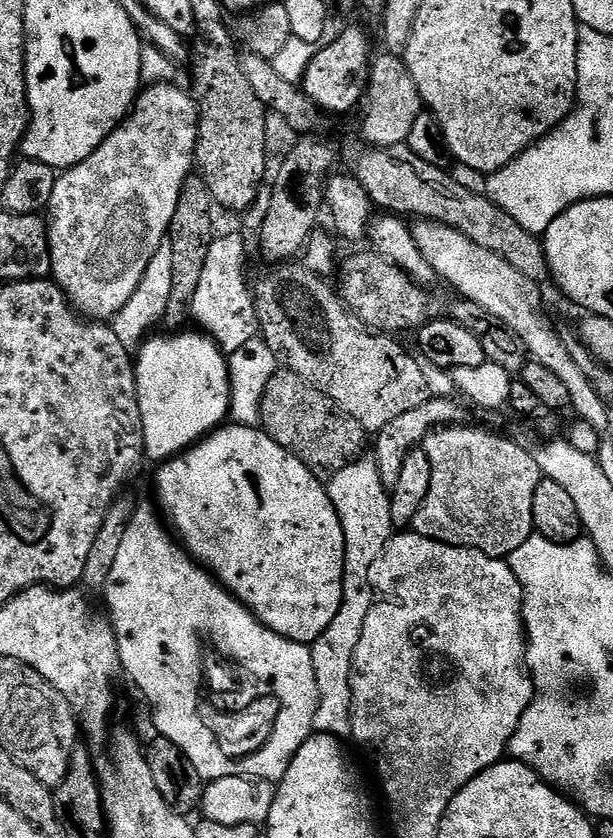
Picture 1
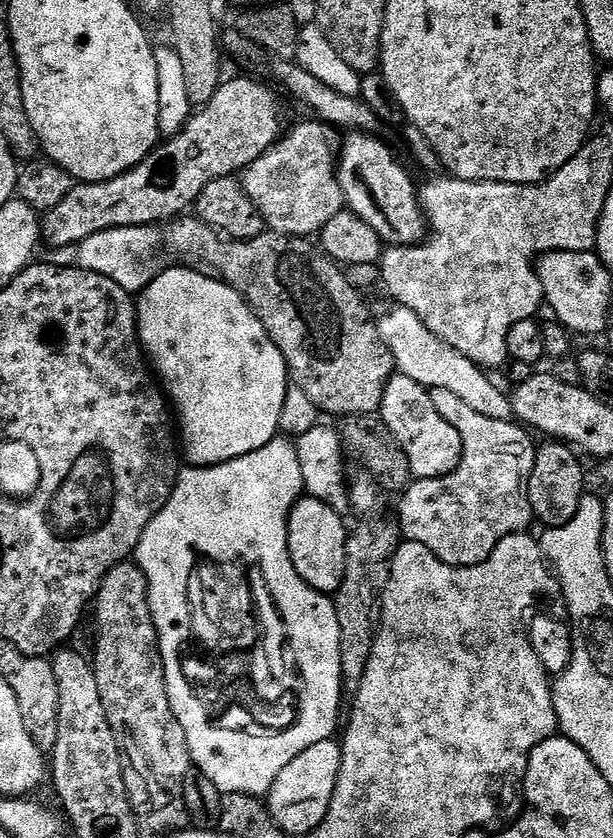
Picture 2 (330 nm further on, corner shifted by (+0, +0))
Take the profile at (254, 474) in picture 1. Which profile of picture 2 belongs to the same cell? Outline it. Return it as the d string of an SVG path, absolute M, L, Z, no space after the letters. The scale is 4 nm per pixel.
M305 495L296 501L295 508L288 514L288 549L301 578L314 590L335 594L344 581L346 542L349 529L344 528L345 517L335 512L324 500Z

